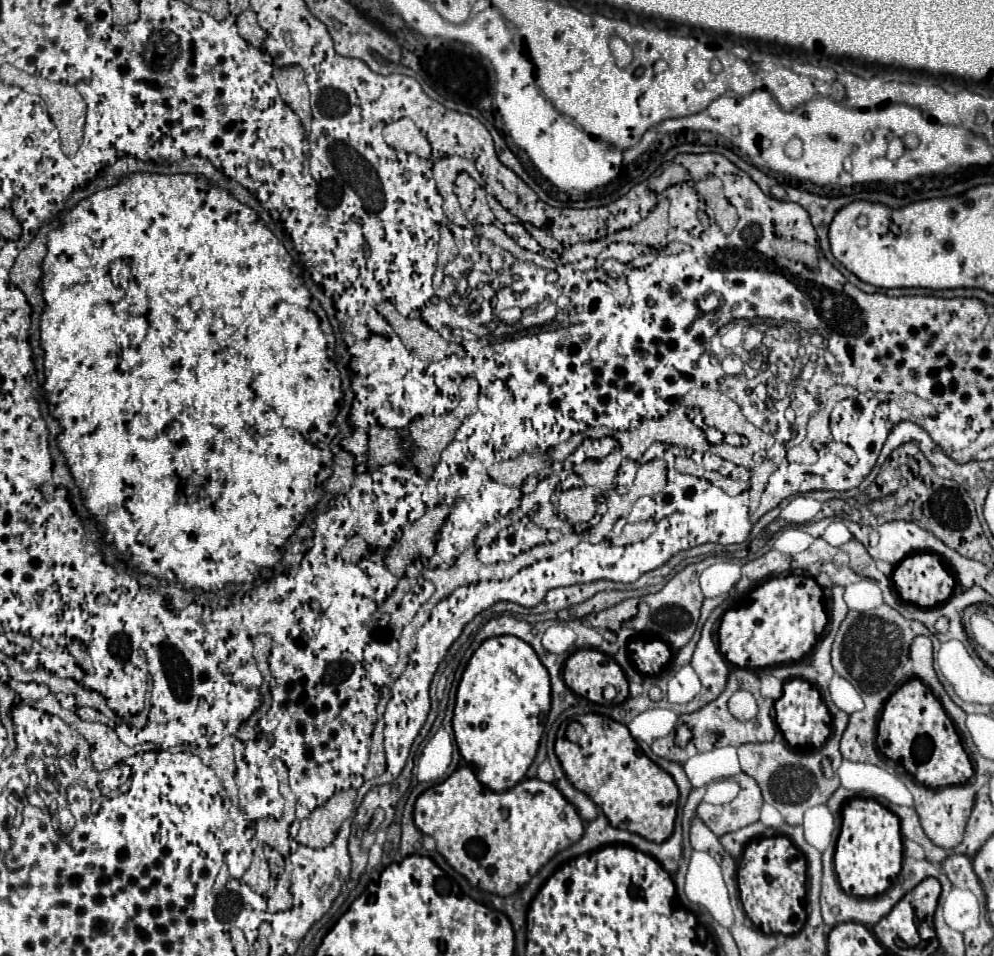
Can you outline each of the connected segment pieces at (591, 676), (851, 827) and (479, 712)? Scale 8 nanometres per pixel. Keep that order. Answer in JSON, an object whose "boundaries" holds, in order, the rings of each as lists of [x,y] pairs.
{"boundaries":[[[[579,649],[565,663],[565,683],[567,687],[593,701],[605,703],[603,687],[613,685],[617,689],[615,703],[623,703],[629,697],[629,681],[617,661],[597,649]]],[[[853,799],[843,809],[843,825],[835,849],[835,871],[845,893],[875,897],[891,887],[903,859],[899,817],[875,799]]],[[[513,635],[491,637],[481,643],[473,653],[463,679],[457,689],[457,703],[453,715],[453,731],[463,759],[477,767],[477,779],[493,791],[505,791],[517,785],[531,763],[535,761],[539,741],[543,735],[543,721],[551,709],[551,683],[545,665],[539,661],[537,653]]]]}

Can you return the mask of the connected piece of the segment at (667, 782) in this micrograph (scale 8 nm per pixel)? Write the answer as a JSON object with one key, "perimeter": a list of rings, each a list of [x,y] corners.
{"perimeter":[[[597,713],[579,715],[577,721],[585,731],[577,743],[567,739],[567,725],[559,729],[555,741],[555,751],[567,779],[603,809],[613,827],[633,831],[655,843],[667,841],[673,833],[679,799],[671,775],[641,751],[623,723]]]}

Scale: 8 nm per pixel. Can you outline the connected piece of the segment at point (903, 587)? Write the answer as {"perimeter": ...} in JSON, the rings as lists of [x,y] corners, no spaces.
{"perimeter":[[[913,553],[893,571],[893,583],[903,601],[919,607],[935,607],[947,601],[955,589],[955,577],[935,553]]]}

